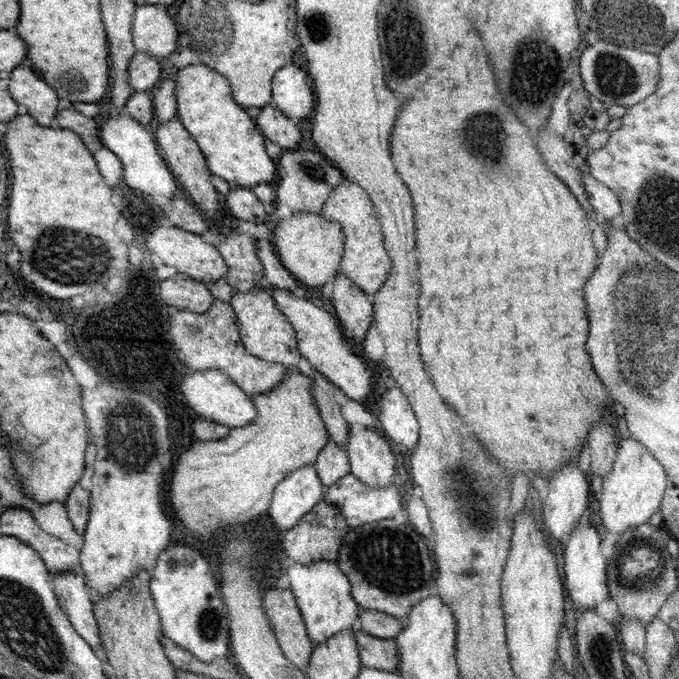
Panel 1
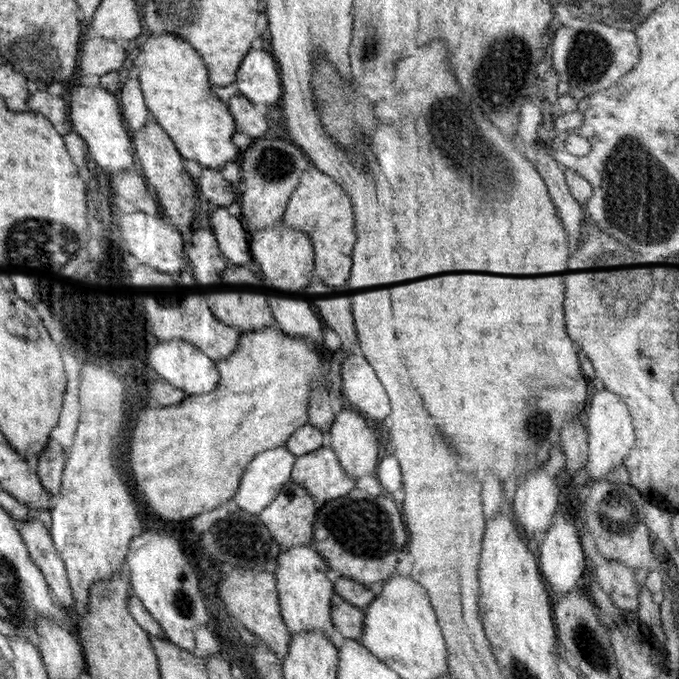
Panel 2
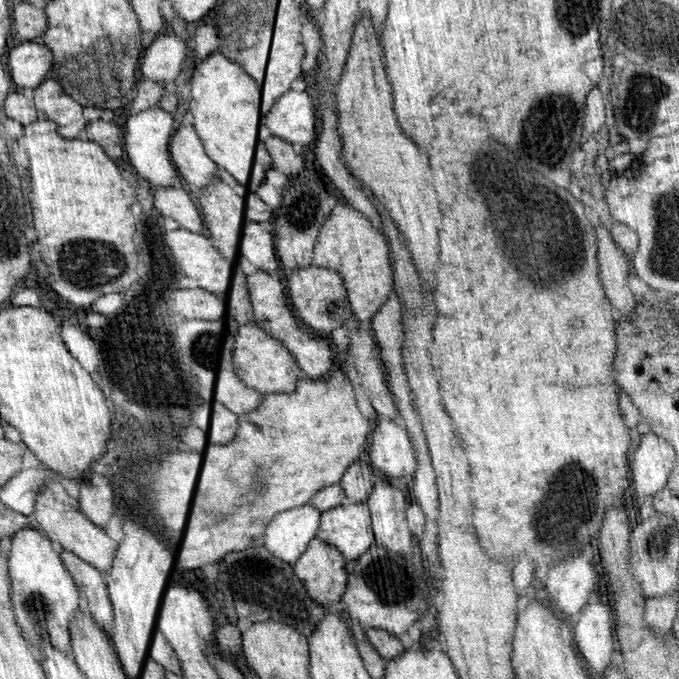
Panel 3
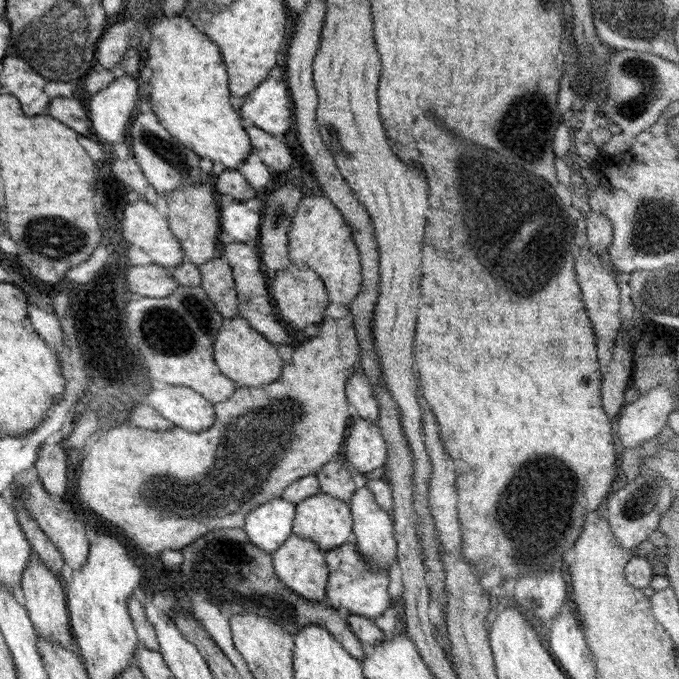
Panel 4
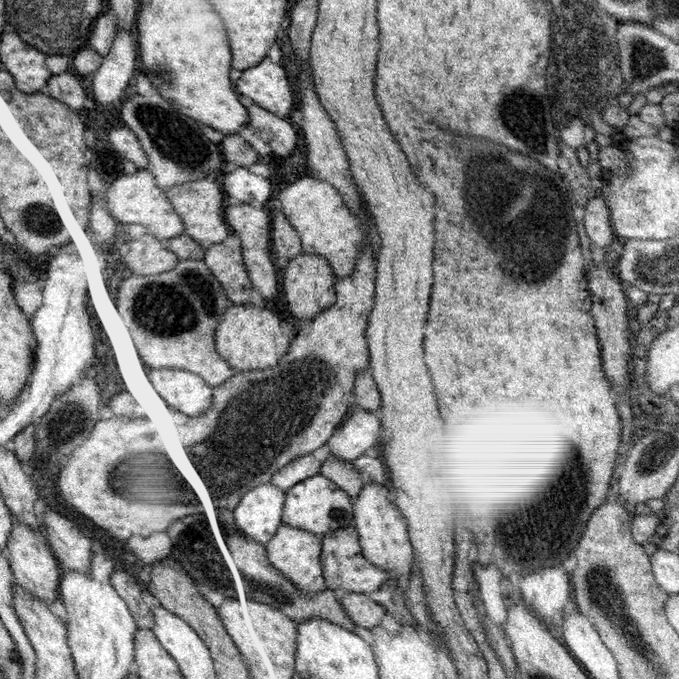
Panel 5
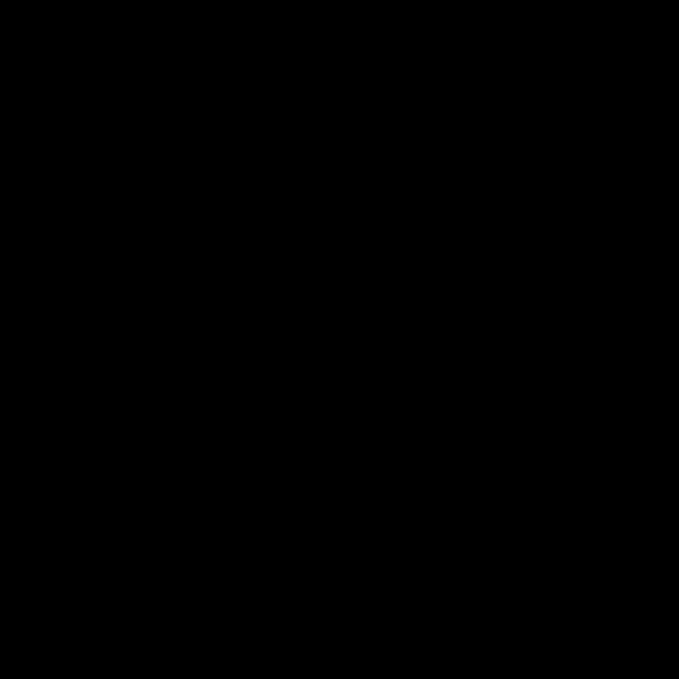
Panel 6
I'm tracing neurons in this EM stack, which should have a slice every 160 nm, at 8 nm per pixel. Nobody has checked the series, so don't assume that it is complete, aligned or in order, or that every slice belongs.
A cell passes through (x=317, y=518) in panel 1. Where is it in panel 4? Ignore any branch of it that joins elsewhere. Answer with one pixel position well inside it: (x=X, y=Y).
(x=300, y=564)

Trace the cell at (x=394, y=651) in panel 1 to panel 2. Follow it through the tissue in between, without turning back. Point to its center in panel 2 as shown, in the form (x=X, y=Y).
(x=349, y=620)

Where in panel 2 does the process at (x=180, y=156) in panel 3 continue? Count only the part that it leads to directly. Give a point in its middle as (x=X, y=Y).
(x=134, y=110)

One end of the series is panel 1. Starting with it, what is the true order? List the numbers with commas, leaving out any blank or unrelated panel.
1, 2, 3, 4, 5

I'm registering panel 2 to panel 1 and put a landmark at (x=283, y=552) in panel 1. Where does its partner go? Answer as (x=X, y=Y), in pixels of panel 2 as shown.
(x=263, y=522)

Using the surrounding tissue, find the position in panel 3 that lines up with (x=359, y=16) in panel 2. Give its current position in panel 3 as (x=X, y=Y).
(x=404, y=53)

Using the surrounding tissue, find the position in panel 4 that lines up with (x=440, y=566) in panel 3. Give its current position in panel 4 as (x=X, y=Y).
(x=424, y=549)

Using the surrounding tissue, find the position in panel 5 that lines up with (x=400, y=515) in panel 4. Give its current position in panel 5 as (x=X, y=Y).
(x=407, y=490)

